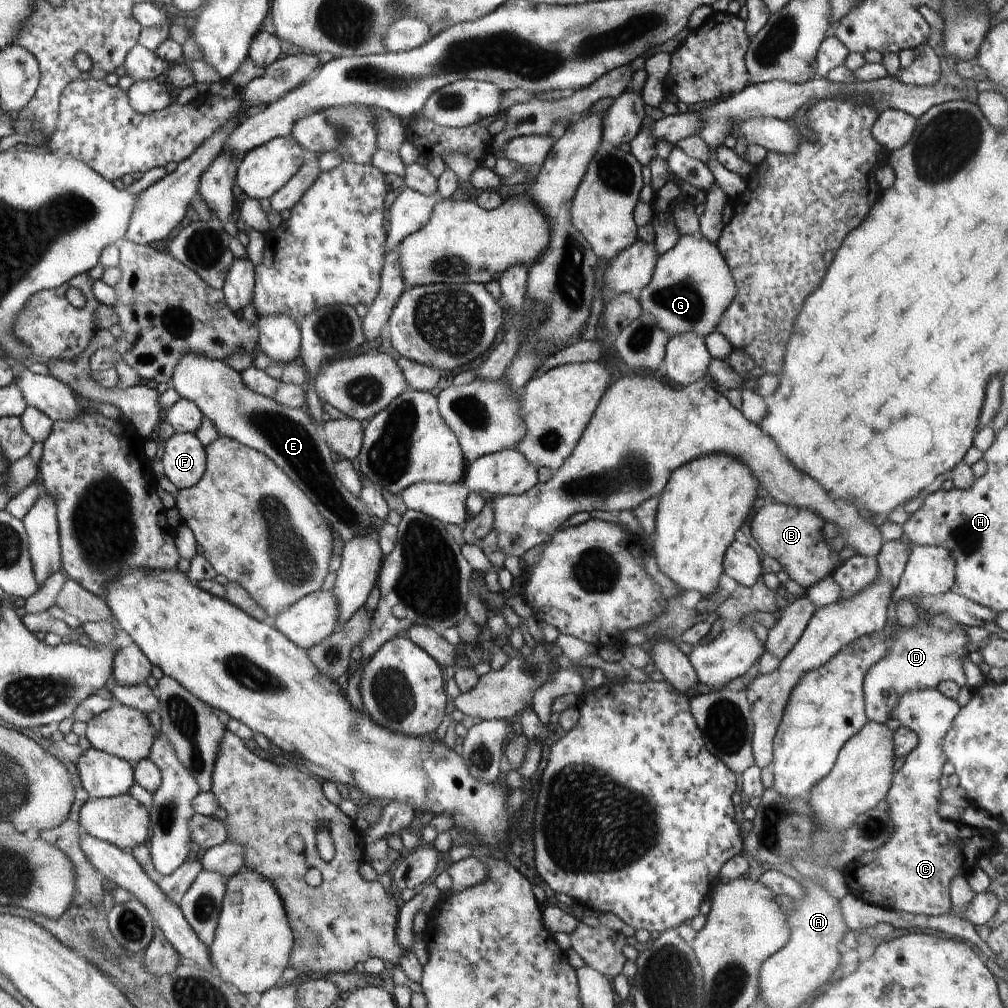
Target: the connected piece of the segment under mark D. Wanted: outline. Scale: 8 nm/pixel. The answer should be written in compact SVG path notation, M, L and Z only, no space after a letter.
M932 613L928 620L920 619L914 626L901 626L897 628L893 641L888 642L887 651L867 671L863 680L865 715L870 721L877 723L891 723L892 713L898 704L899 698L912 691L936 689L941 682L956 682L959 687L966 685L964 674L964 658L969 657L970 652L966 647L968 634L964 626L953 621L944 613Z

